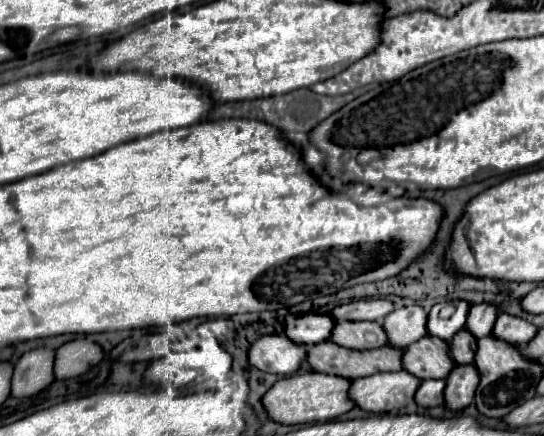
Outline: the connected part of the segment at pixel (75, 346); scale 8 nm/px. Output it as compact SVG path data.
M88 338L66 342L58 348L58 358L54 360L54 378L68 380L82 376L92 366L96 366L102 358L104 358L102 348Z

